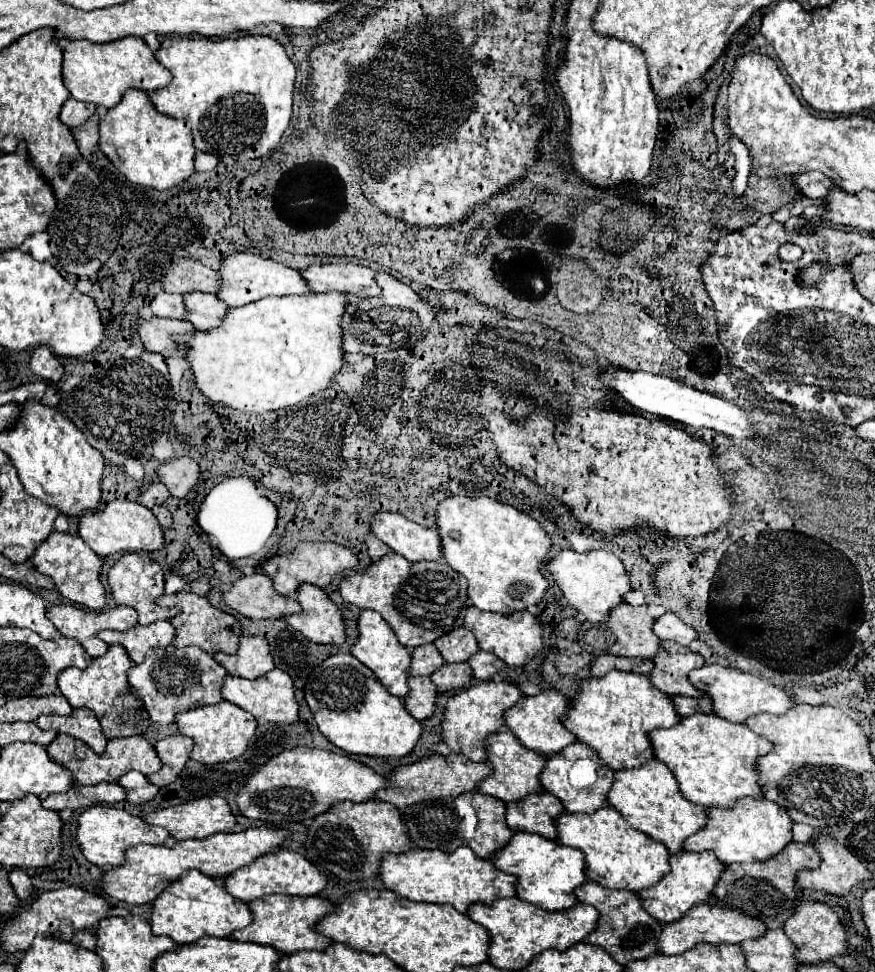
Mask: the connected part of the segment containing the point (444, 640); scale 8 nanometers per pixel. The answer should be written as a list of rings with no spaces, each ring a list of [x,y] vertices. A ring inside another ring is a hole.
[[[458,627],[458,629],[438,637],[434,641],[434,645],[448,663],[468,661],[470,655],[474,655],[478,651],[478,643],[476,643],[472,631],[468,631],[464,627]]]

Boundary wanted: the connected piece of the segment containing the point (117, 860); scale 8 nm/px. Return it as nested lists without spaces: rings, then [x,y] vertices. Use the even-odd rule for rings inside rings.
[[[90,807],[86,811],[82,811],[78,817],[78,833],[76,833],[76,841],[80,845],[80,851],[84,853],[86,861],[90,861],[92,865],[98,867],[118,867],[120,863],[124,863],[124,851],[134,845],[140,843],[148,843],[148,845],[162,845],[164,841],[170,839],[168,831],[164,831],[162,827],[154,827],[144,823],[140,817],[134,817],[122,809],[110,809],[110,807]]]

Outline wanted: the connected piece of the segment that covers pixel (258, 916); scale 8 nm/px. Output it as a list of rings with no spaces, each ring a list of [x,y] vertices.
[[[264,895],[262,899],[254,899],[248,903],[252,911],[252,923],[244,929],[238,929],[230,935],[234,941],[248,941],[258,945],[270,945],[280,953],[294,953],[302,949],[324,949],[332,943],[332,939],[314,931],[318,919],[332,911],[332,903],[320,897],[290,897],[290,895]]]

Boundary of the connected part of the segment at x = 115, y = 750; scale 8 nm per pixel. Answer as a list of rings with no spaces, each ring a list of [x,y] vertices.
[[[58,733],[54,743],[46,745],[46,751],[50,755],[50,759],[54,759],[56,763],[64,765],[76,783],[80,785],[98,785],[102,781],[108,781],[108,783],[114,783],[118,781],[124,773],[128,771],[140,771],[142,775],[150,775],[150,773],[156,773],[162,763],[154,751],[154,747],[140,735],[136,737],[122,737],[122,739],[108,739],[108,745],[106,745],[106,751],[102,755],[96,755],[94,751],[90,751],[90,747],[76,739],[76,737],[70,737],[66,733]]]

